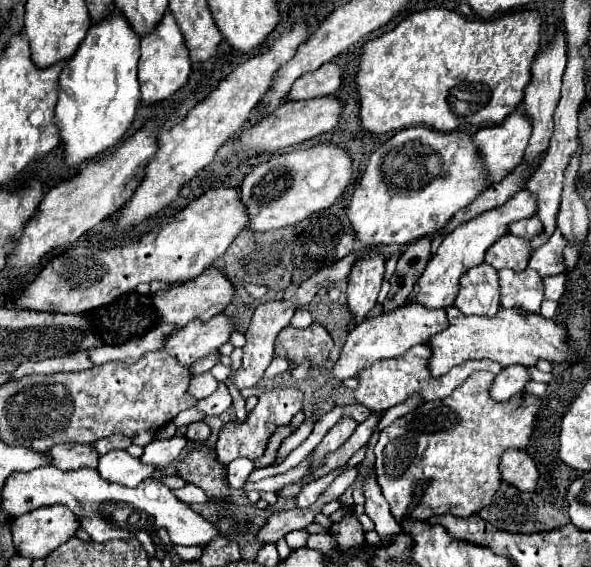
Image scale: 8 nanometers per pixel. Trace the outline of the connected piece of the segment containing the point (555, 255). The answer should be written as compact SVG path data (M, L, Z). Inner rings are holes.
M555 230L553 236L549 238L549 242L545 242L545 246L537 248L531 254L529 268L537 270L541 274L541 278L555 276L555 274L563 274L567 270L567 266L563 262L563 248L565 246L567 246L565 238L561 236L559 230Z

